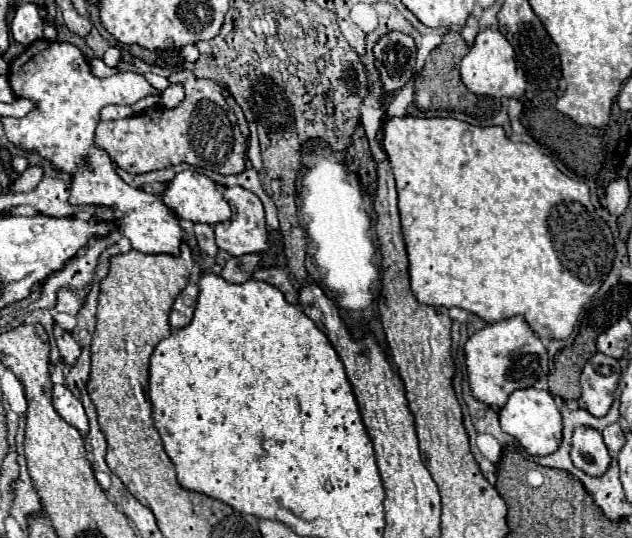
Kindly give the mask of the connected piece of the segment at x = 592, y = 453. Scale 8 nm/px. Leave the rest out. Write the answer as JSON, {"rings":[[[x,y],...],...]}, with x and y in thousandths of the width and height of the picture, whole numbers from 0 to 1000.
{"rings":[[[915,792],[905,807],[905,859],[927,881],[949,885],[965,862],[965,844],[956,829],[953,807],[934,792]]]}

